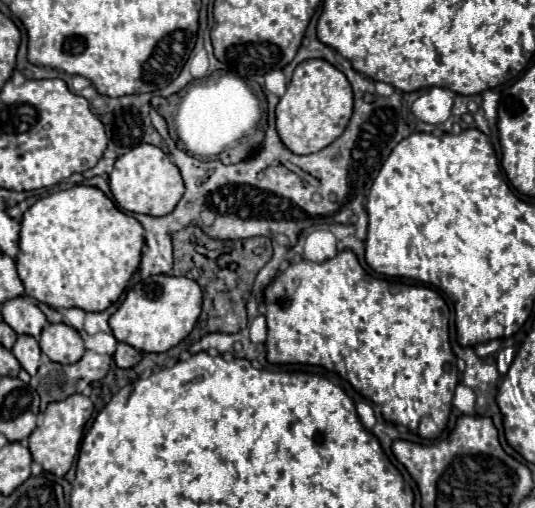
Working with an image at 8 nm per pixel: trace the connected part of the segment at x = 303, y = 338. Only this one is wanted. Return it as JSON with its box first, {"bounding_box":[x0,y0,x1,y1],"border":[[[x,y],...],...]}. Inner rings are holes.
{"bounding_box":[264,250,460,440],"border":[[[350,250],[338,252],[332,260],[326,260],[322,264],[310,262],[310,260],[302,260],[302,262],[294,262],[286,268],[286,272],[278,274],[274,278],[274,282],[266,288],[264,292],[264,304],[266,304],[266,322],[268,322],[268,340],[266,340],[266,352],[268,352],[268,362],[272,364],[312,364],[312,366],[322,366],[326,370],[338,372],[344,380],[348,380],[366,400],[370,400],[372,404],[376,404],[382,412],[382,418],[386,422],[398,422],[402,426],[406,426],[410,432],[418,434],[424,440],[434,440],[438,438],[448,424],[450,418],[450,408],[452,408],[452,398],[454,398],[454,390],[460,384],[460,376],[458,376],[458,366],[456,366],[456,356],[450,348],[450,340],[448,340],[448,318],[450,318],[450,310],[444,302],[444,298],[426,286],[414,286],[414,284],[404,284],[400,280],[388,280],[388,278],[374,278],[370,276],[360,262],[356,260],[356,256]]]}

